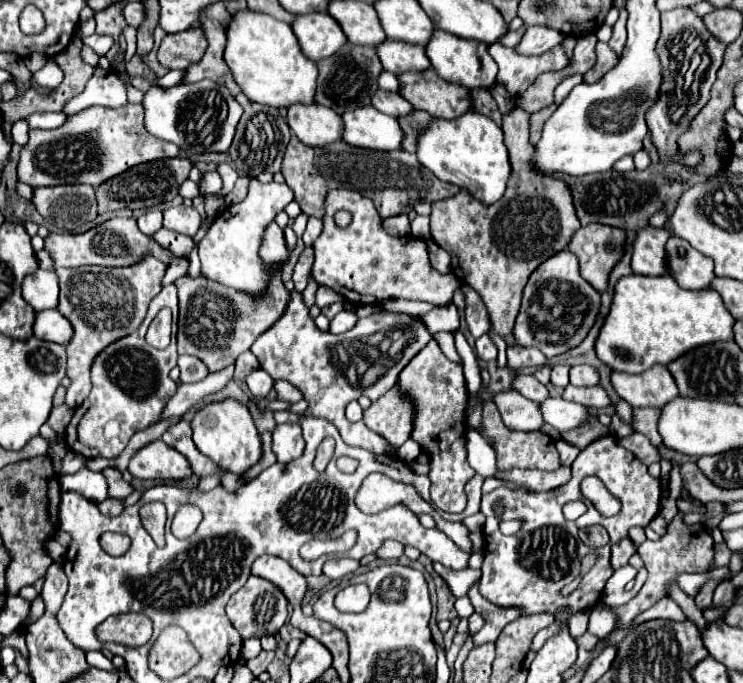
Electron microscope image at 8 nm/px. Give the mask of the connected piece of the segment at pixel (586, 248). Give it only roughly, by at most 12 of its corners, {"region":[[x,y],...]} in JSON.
{"region":[[593,223],[567,249],[601,293],[623,255],[625,231]]}

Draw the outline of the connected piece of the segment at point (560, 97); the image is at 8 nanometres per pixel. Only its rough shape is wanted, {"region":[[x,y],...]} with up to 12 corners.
{"region":[[583,75],[564,79],[555,89],[555,105],[559,106],[571,89],[583,82]]}

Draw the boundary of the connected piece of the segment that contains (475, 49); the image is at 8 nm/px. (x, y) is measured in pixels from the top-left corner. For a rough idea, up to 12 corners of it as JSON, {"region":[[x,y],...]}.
{"region":[[433,31],[425,51],[439,77],[491,87],[487,45]]}

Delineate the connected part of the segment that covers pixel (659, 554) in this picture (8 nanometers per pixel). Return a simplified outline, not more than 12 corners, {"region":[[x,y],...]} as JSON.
{"region":[[681,513],[657,543],[641,543],[649,577],[627,605],[617,625],[649,609],[677,573],[705,573],[713,537]]}

